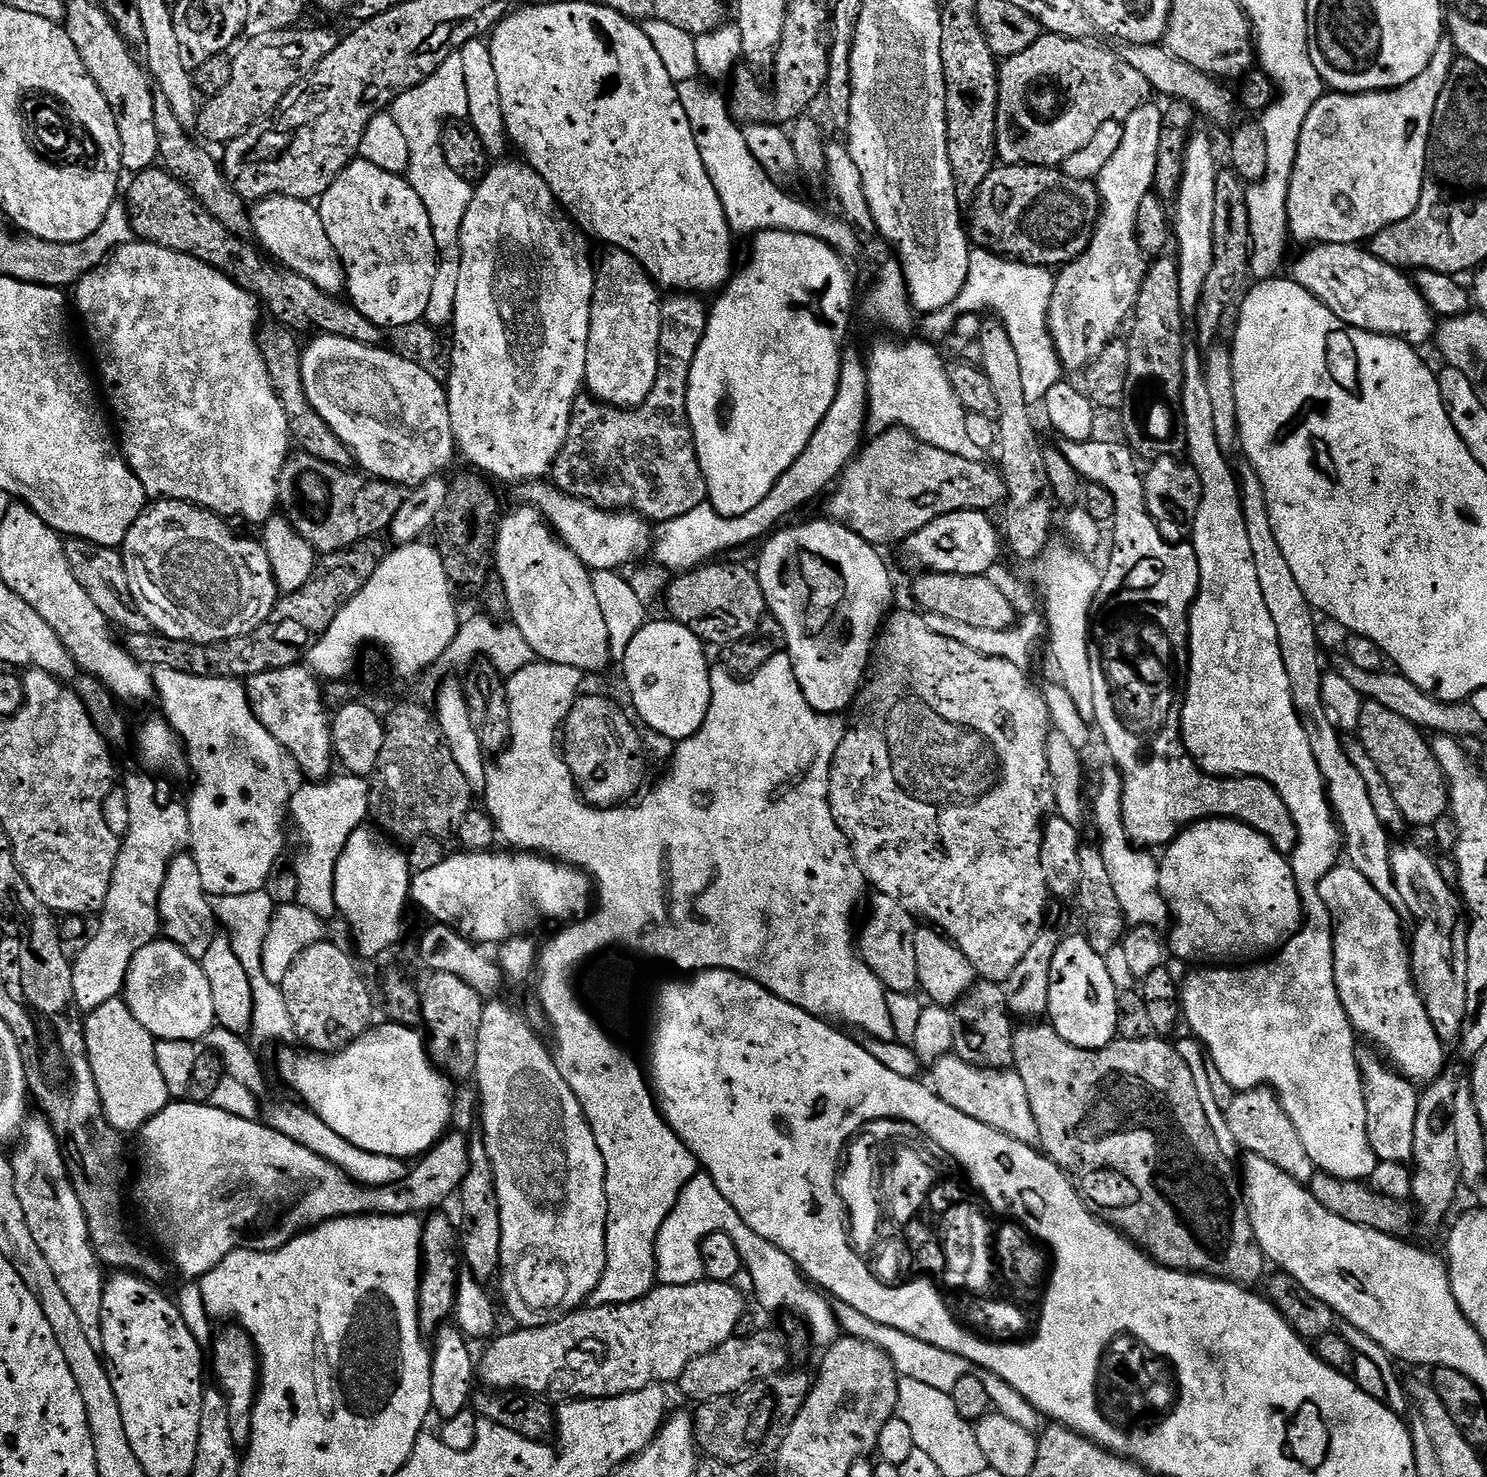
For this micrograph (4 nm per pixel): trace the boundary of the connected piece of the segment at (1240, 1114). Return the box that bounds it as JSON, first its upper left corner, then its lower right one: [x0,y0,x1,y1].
[1226,1087,1314,1182]

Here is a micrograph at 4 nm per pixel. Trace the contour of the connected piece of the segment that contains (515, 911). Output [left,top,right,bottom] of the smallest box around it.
[410,850,594,946]

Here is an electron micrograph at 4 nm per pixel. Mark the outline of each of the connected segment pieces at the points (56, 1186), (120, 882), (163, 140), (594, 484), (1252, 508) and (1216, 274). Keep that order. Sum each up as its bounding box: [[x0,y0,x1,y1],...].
[[10,1114,106,1353],[72,774,191,1014],[153,91,253,242],[550,294,710,522],[1238,462,1400,905],[1194,170,1252,350]]

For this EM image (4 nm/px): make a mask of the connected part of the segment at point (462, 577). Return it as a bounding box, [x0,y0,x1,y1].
[434,471,502,594]

